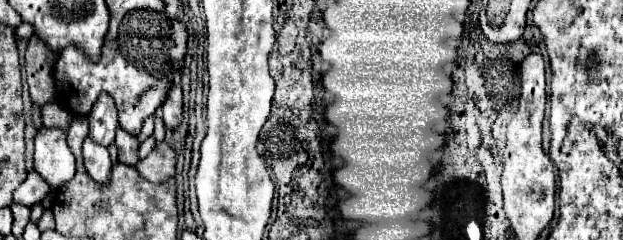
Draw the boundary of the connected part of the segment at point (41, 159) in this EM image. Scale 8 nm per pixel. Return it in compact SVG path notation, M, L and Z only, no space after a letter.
M42 126L36 134L34 146L34 170L52 188L62 186L74 176L74 156L66 144L64 130Z

